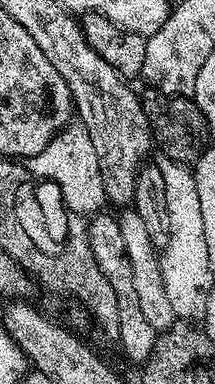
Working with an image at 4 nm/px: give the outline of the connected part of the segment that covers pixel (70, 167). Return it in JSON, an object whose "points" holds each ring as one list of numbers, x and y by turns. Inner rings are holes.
{"points":[[81,121,67,123,43,151,29,159,28,168,29,174,35,180,46,180,60,185,64,205,72,213,89,217,99,214,105,208,102,206,107,206,100,161,96,161,96,149,92,145,92,137,88,137,88,129]]}

